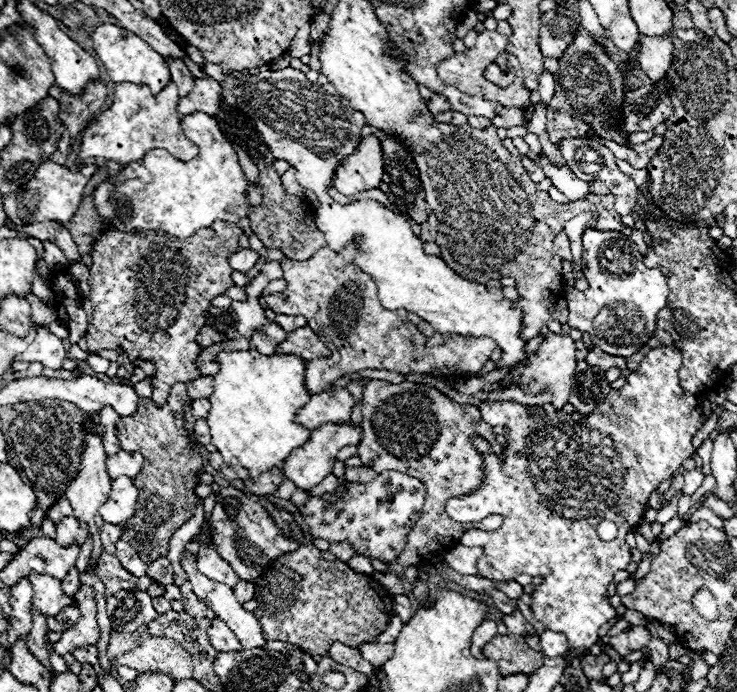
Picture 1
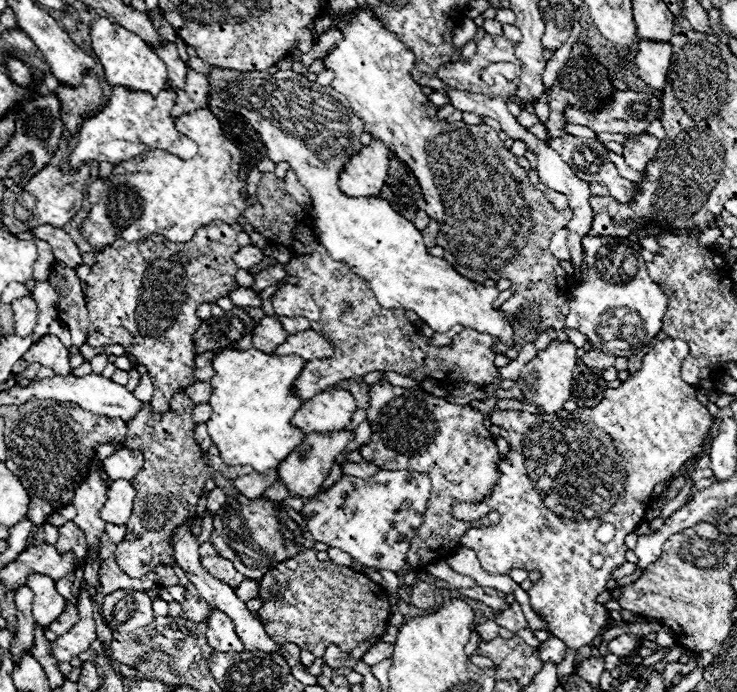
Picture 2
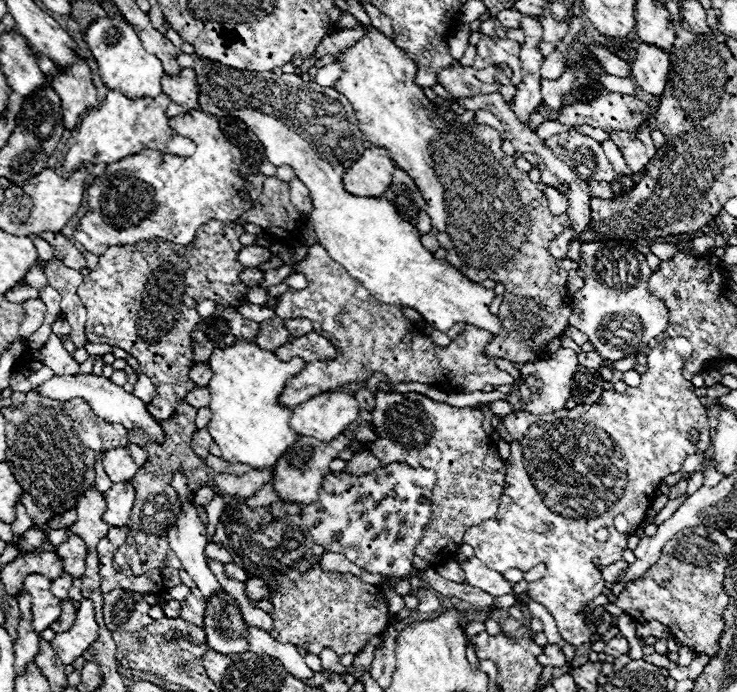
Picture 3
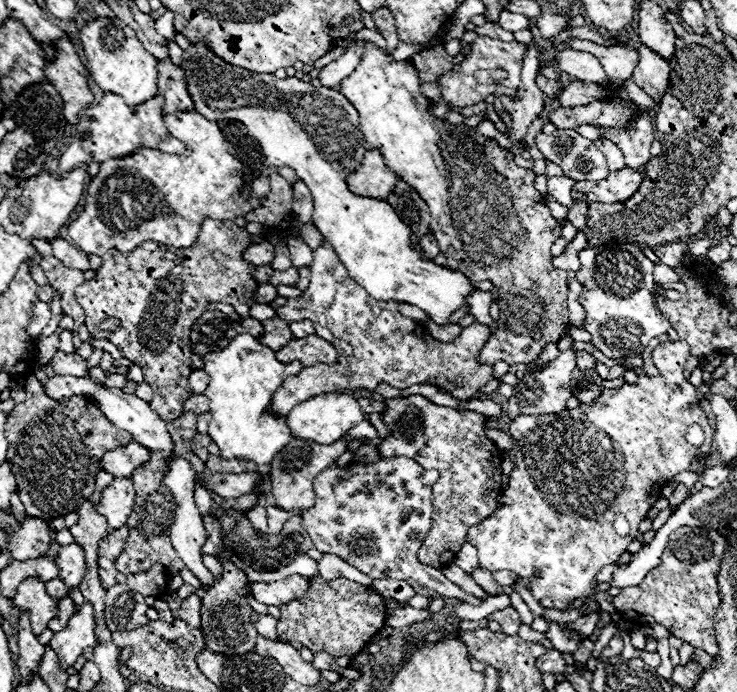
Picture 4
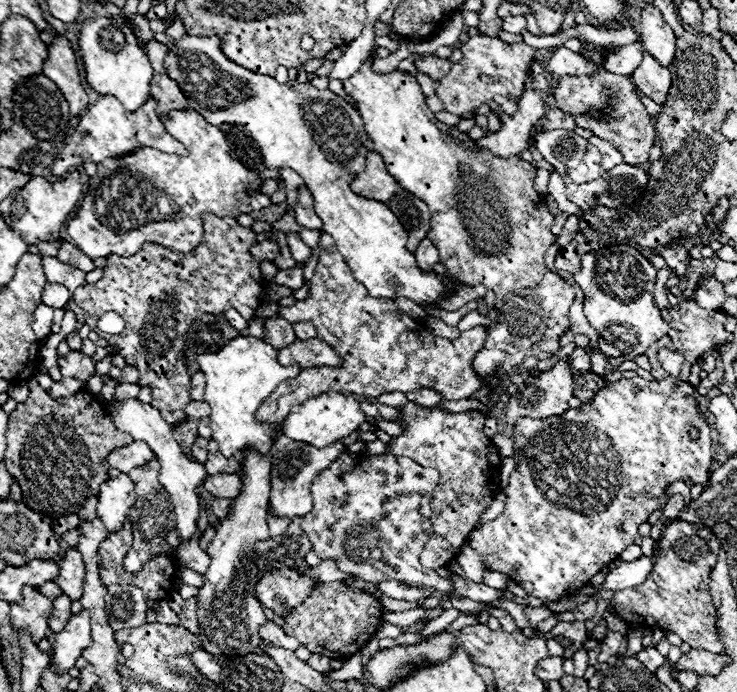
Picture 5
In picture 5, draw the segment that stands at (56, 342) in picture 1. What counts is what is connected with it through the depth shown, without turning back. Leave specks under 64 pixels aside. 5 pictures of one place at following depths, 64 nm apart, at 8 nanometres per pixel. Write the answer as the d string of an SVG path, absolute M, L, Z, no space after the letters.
M72 350L66 356L58 358L58 368L62 372L62 376L72 376L72 378L80 378L82 382L88 382L88 378L94 374L94 360L90 356L84 356L78 350Z

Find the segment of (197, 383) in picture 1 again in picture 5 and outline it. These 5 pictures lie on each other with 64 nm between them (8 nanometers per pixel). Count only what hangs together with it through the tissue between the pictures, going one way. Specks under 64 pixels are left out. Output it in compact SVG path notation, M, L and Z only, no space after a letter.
M190 400L188 402L188 406L186 406L186 410L184 410L188 416L192 416L192 418L202 418L202 416L210 416L210 406L204 402L204 400Z

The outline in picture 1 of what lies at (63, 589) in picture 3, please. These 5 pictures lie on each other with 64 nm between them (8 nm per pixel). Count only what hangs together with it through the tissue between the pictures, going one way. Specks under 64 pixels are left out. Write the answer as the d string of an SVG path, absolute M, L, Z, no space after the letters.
M74 566L74 568L64 576L64 580L62 580L62 588L66 590L68 596L74 596L76 590L78 590L80 586L82 586L82 584L80 584L80 572L78 572L78 568Z

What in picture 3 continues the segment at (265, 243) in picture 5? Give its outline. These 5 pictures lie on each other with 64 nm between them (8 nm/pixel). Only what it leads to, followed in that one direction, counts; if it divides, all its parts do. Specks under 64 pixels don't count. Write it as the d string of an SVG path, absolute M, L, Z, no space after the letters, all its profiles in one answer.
M244 246L240 252L238 252L238 256L236 256L236 260L244 266L244 268L258 268L262 262L266 262L266 260L270 260L270 252L266 250L266 248L262 248L262 246Z

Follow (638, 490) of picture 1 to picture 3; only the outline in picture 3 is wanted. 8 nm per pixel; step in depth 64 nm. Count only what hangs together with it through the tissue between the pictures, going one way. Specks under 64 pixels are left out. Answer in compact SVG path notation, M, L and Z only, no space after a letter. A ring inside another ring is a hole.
M666 338L650 350L646 372L640 374L640 386L636 388L626 386L624 392L604 390L596 406L578 404L572 410L558 410L556 414L546 416L512 412L500 418L512 436L512 452L506 460L498 516L494 520L484 520L478 528L468 528L462 542L470 544L476 558L496 572L506 572L510 568L528 572L530 568L544 564L546 576L530 582L528 596L552 614L560 636L572 646L590 642L596 632L596 624L586 624L588 614L582 612L582 608L606 588L602 572L592 566L592 558L598 556L602 566L610 566L622 560L622 552L628 548L626 536L614 528L614 518L622 514L628 520L628 534L634 534L646 518L646 510L654 500L650 496L656 492L658 482L668 474L678 472L686 456L704 452L710 446L708 412L694 394L696 388L692 382L682 376L682 368L690 352L692 346L686 338ZM692 428L700 434L698 444L688 440L688 432ZM600 526L610 528L610 538L606 542L598 542L594 538L594 532Z

